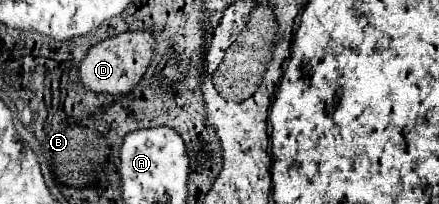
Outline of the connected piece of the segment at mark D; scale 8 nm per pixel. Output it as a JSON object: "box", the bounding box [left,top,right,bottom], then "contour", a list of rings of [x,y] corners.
{"box":[77,30,153,94],"contour":[[[137,30],[137,32],[123,32],[111,38],[101,40],[99,44],[91,46],[81,64],[77,66],[79,82],[83,88],[97,92],[97,94],[127,94],[135,88],[135,84],[145,74],[149,62],[153,58],[153,36],[151,30]]]}

